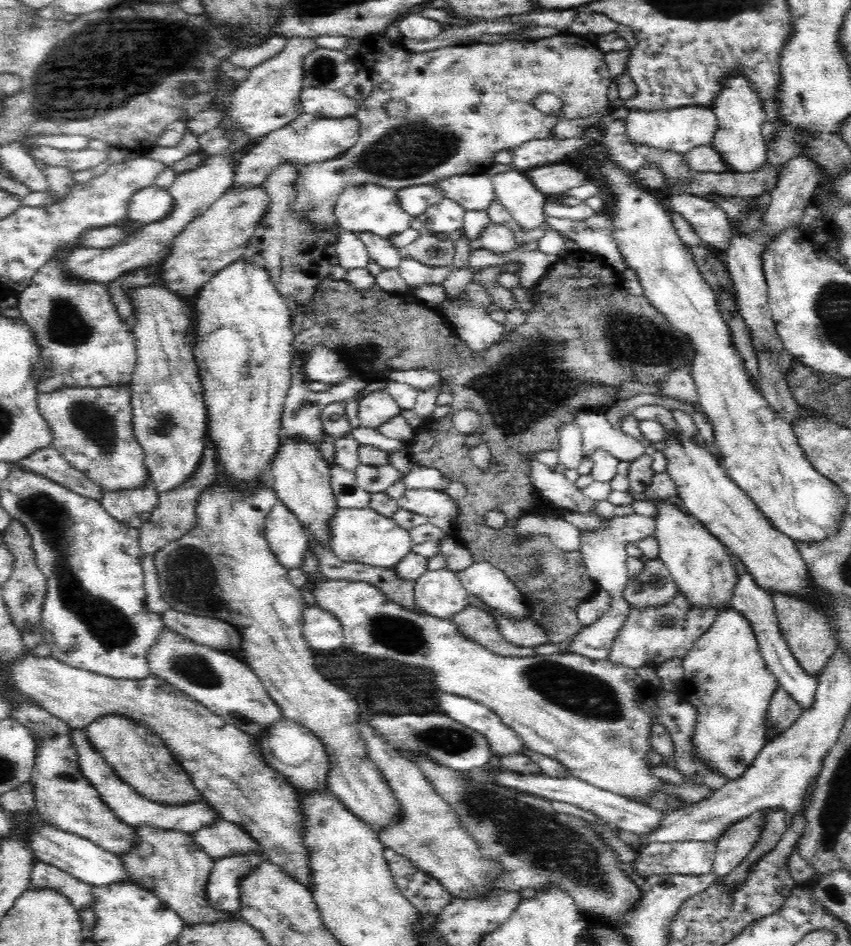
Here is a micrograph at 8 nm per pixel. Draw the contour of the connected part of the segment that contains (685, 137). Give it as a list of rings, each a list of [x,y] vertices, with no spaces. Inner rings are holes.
[[[686,106],[670,112],[629,112],[623,120],[623,137],[636,146],[651,148],[662,154],[684,154],[693,148],[711,145],[719,122],[714,108]]]

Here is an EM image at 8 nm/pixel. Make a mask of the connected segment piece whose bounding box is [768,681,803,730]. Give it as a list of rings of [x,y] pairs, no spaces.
[[[780,681],[777,682],[768,712],[771,714],[771,722],[775,722],[777,730],[786,730],[803,714],[803,711],[796,701],[792,699],[788,689]]]

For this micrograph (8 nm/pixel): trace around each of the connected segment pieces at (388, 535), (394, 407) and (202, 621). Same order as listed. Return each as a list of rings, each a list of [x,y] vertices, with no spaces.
[[[370,507],[354,510],[340,508],[336,520],[332,522],[332,533],[334,554],[340,560],[378,568],[394,568],[410,554],[413,545],[408,530],[398,526],[393,518],[382,516]]]
[[[384,390],[372,392],[357,402],[357,415],[361,426],[376,428],[392,416],[400,414],[401,408]]]
[[[166,609],[160,617],[164,627],[176,629],[197,643],[222,650],[226,648],[228,652],[241,648],[240,633],[227,622],[170,609]]]

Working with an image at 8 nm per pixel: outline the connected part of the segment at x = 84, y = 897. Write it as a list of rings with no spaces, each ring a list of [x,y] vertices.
[[[38,862],[38,864],[34,866],[30,889],[51,890],[52,892],[61,894],[62,898],[66,898],[78,914],[84,914],[86,910],[96,912],[96,904],[98,904],[98,893],[96,893],[96,887],[89,887],[88,884],[82,884],[77,878],[74,878],[74,876],[52,866],[51,864]]]

